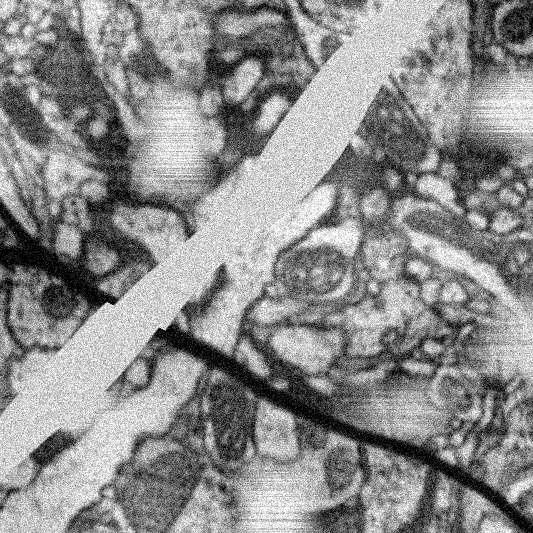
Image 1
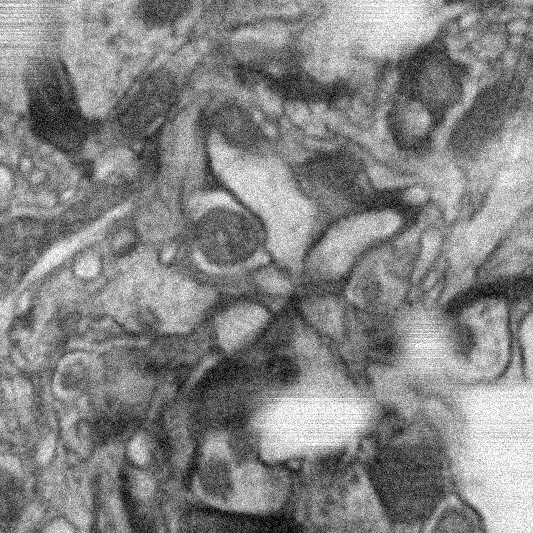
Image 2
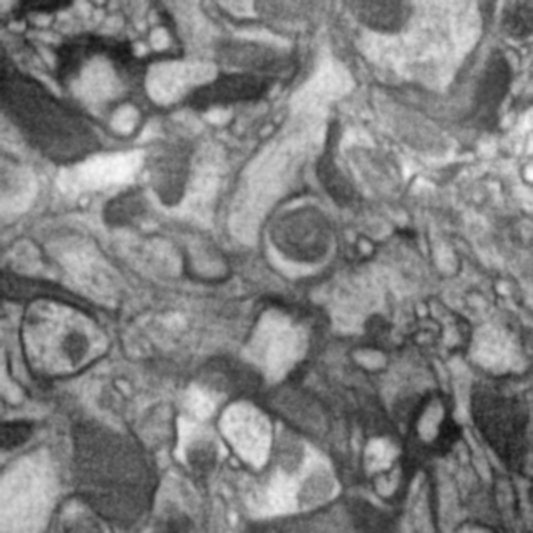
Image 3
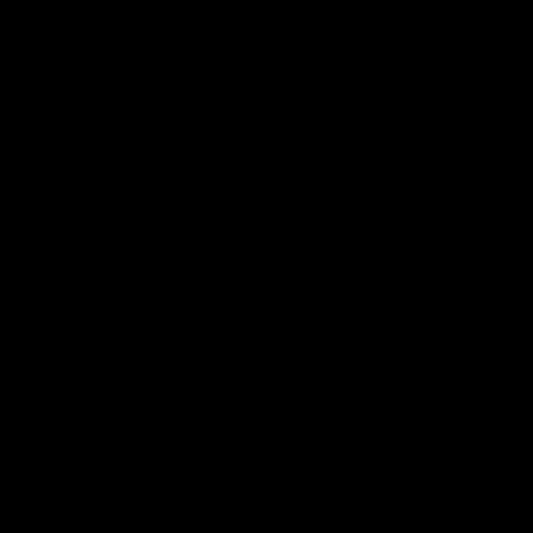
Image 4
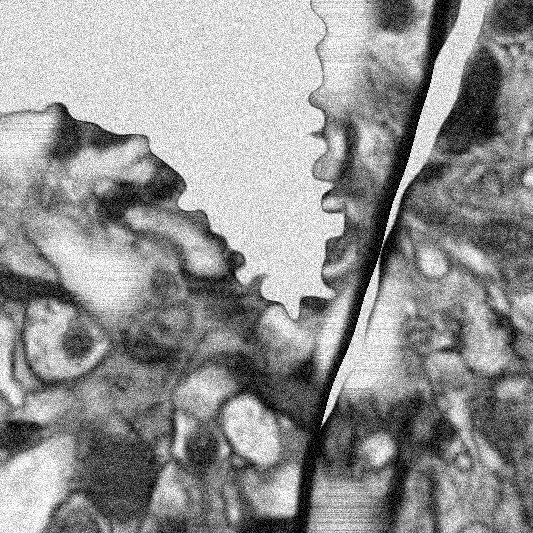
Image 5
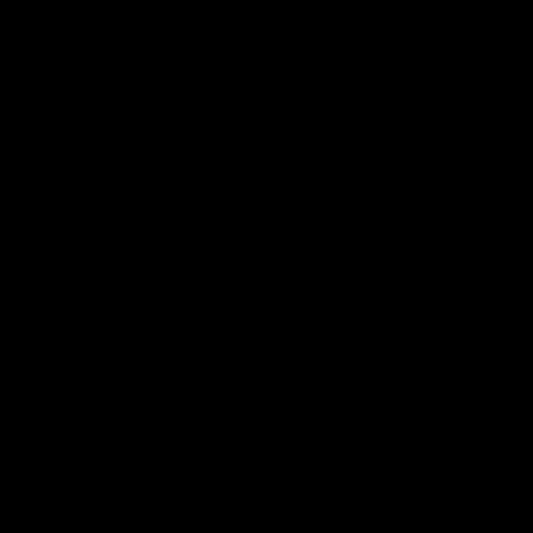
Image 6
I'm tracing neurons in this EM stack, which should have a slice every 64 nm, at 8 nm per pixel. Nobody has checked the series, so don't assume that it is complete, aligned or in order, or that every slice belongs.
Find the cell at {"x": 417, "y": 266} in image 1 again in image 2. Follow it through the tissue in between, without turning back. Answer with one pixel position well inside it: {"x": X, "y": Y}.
{"x": 124, "y": 239}

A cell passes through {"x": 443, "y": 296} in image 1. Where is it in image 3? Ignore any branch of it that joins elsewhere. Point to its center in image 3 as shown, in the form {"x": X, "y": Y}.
{"x": 442, "y": 255}

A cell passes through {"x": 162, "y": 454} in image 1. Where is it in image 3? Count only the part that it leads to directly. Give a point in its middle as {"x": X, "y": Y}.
{"x": 113, "y": 476}

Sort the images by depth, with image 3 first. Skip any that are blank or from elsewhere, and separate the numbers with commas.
3, 5, 2, 1

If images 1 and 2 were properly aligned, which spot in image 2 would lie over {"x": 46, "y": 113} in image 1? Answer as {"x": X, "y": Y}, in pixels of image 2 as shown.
{"x": 457, "y": 119}

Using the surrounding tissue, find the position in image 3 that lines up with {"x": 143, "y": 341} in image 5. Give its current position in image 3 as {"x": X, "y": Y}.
{"x": 139, "y": 342}

